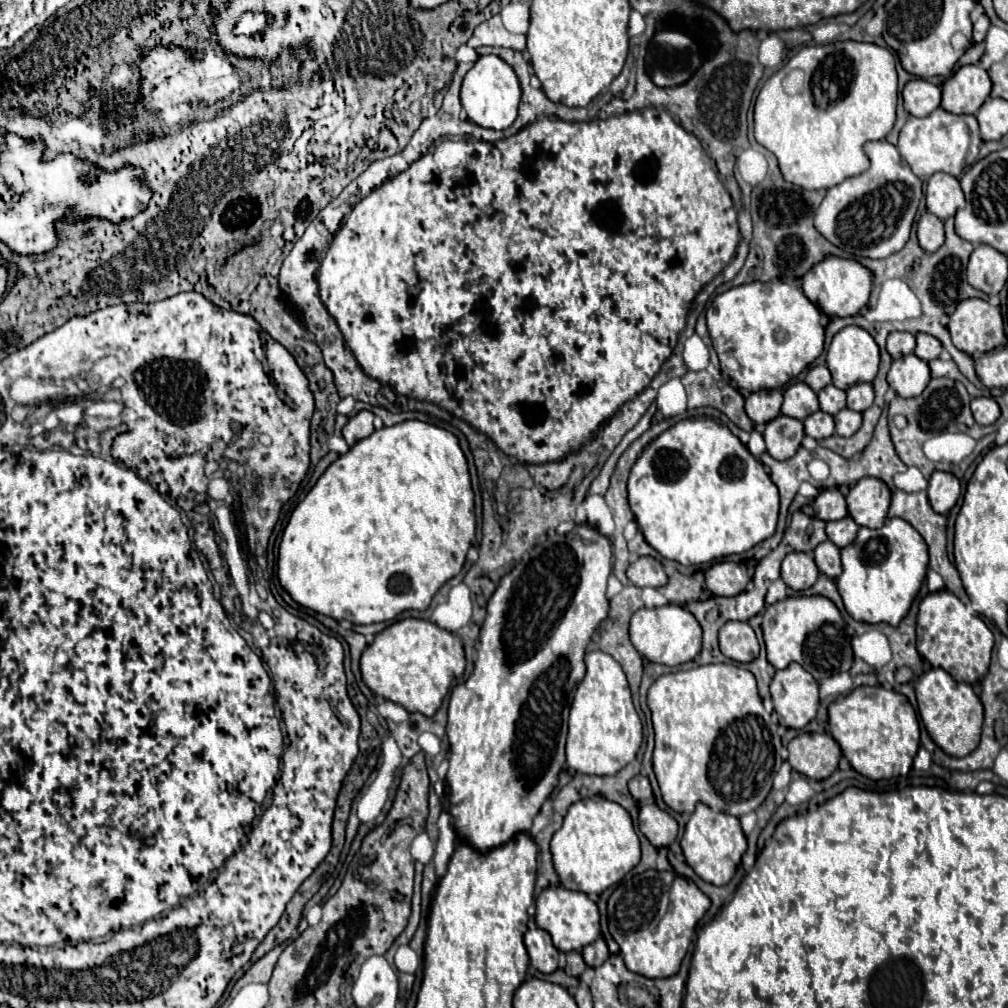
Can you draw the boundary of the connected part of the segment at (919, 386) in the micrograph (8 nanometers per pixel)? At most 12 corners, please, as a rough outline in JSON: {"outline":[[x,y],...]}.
{"outline":[[915,354],[893,360],[889,386],[903,398],[929,384],[927,362]]}

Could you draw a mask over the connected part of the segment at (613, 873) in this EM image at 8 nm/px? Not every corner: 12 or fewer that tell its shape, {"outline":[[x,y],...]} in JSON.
{"outline":[[595,796],[551,838],[563,888],[599,896],[639,864],[629,812]]}

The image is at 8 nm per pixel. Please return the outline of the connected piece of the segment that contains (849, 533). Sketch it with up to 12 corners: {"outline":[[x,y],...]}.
{"outline":[[851,516],[827,522],[827,538],[845,548],[857,536],[859,526]]}

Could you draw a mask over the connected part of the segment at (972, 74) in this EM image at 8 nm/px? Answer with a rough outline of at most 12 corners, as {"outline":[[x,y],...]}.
{"outline":[[961,66],[941,86],[941,108],[975,114],[991,78],[981,66]]}

